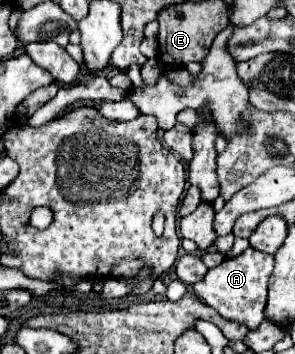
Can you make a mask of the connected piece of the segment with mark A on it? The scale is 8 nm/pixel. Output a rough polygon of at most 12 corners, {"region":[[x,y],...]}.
{"region":[[274,256],[224,258],[194,284],[220,316],[256,330]]}

